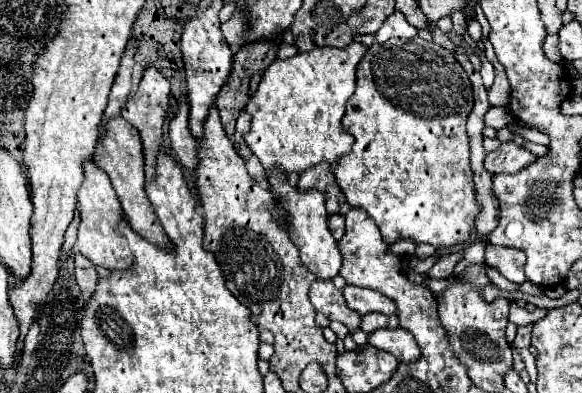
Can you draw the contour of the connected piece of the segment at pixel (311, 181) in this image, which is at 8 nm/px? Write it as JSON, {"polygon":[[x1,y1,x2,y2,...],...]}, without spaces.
{"polygon":[[318,164,310,170,306,170,298,180,298,190,300,192,308,192,308,190,322,192,326,202,332,202,332,214,340,212,340,206,344,204,344,194,340,190,340,186,336,184,336,178,330,172,328,164]]}

